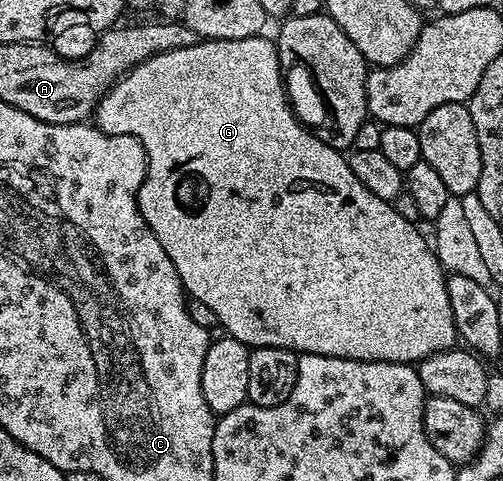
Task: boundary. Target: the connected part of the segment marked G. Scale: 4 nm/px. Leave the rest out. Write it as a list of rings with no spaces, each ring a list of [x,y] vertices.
[[[259,36],[240,40],[201,40],[194,44],[194,48],[178,48],[177,50],[167,50],[161,54],[156,54],[150,60],[133,66],[123,78],[119,78],[108,89],[108,93],[100,99],[100,103],[96,105],[94,111],[95,125],[99,126],[102,132],[107,134],[133,134],[144,146],[144,151],[148,153],[148,171],[144,173],[144,182],[140,186],[140,192],[137,194],[136,199],[140,205],[142,216],[150,228],[150,232],[154,232],[158,244],[162,244],[162,248],[166,248],[166,256],[170,256],[170,260],[180,277],[180,283],[184,285],[187,297],[189,299],[197,298],[224,325],[223,333],[227,337],[237,338],[238,341],[246,343],[249,348],[253,346],[273,346],[274,348],[294,350],[300,354],[321,354],[322,356],[334,356],[335,358],[362,360],[363,362],[406,362],[409,364],[419,364],[423,358],[429,358],[432,354],[453,349],[457,345],[458,337],[454,322],[454,312],[450,308],[450,296],[447,295],[446,271],[440,265],[440,261],[436,257],[436,251],[430,245],[429,239],[427,237],[424,239],[420,235],[420,226],[417,223],[403,219],[395,211],[393,203],[386,200],[378,200],[378,196],[374,196],[374,192],[369,192],[358,181],[358,176],[354,176],[354,172],[350,172],[350,164],[347,157],[341,151],[330,148],[330,144],[322,144],[322,140],[318,140],[318,136],[314,136],[312,131],[297,118],[288,97],[284,75],[280,68],[280,57],[276,51],[276,43],[271,37],[266,37]]]

